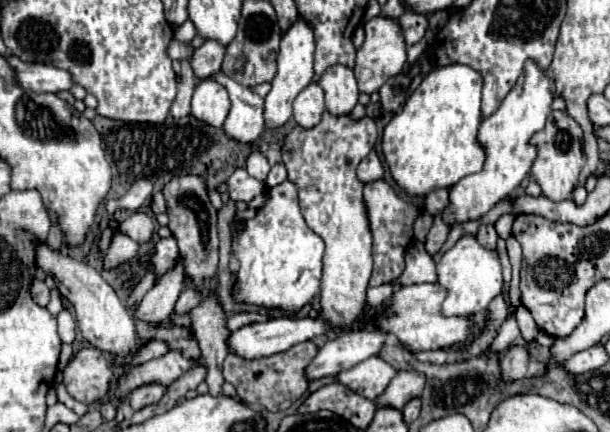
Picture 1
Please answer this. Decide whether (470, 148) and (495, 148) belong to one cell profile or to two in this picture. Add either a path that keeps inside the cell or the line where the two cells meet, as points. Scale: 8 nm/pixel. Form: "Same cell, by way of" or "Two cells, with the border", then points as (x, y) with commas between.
Two cells, with the border (449, 189), (462, 180), (462, 178), (478, 173), (484, 167), (486, 151), (483, 144), (480, 144), (478, 140), (478, 132), (483, 118)

